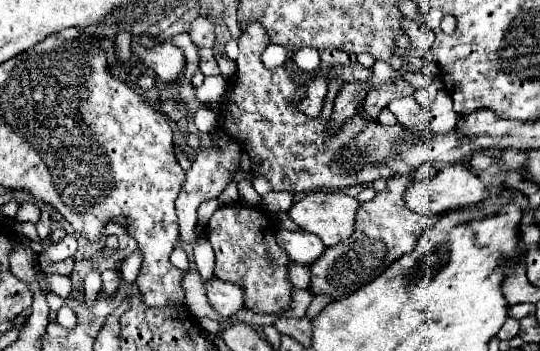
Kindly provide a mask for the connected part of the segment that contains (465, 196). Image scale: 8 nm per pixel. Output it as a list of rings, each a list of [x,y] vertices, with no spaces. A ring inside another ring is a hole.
[[[451,165],[443,171],[439,171],[431,179],[415,181],[415,183],[411,183],[411,187],[407,187],[407,193],[405,193],[405,201],[407,201],[409,209],[413,209],[415,213],[423,213],[423,215],[435,215],[435,213],[441,213],[447,209],[477,205],[479,201],[485,201],[487,197],[489,197],[489,189],[465,165]]]

